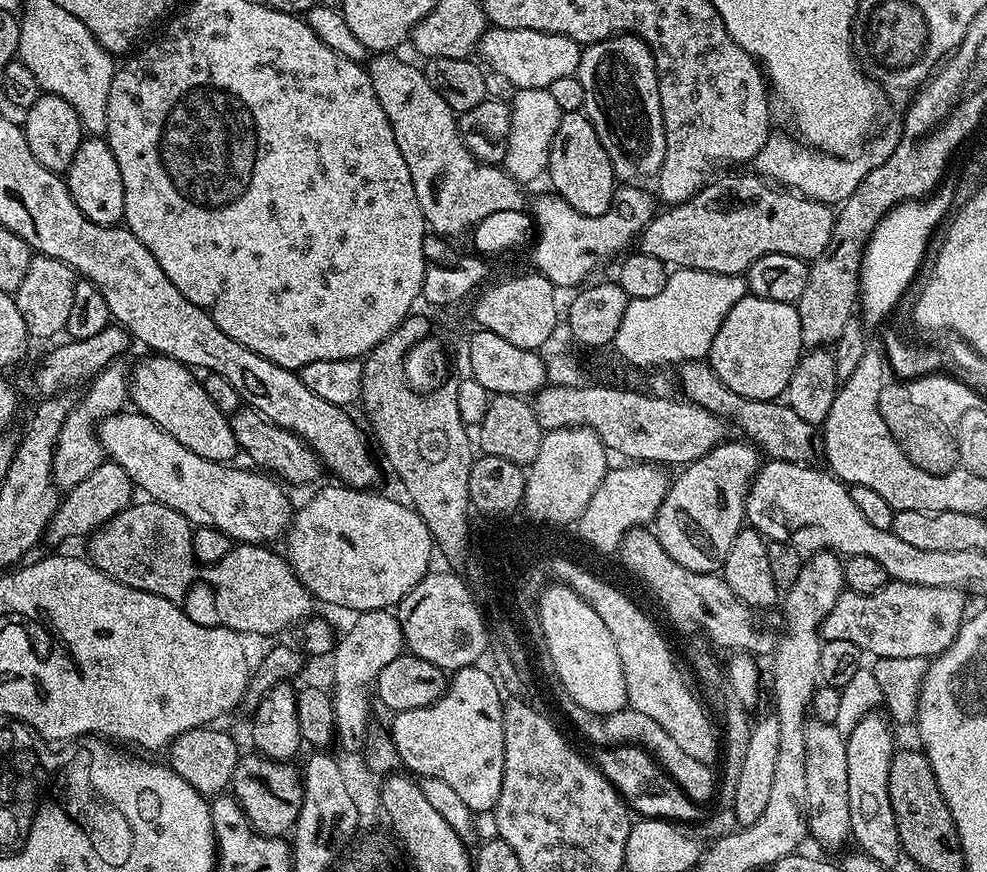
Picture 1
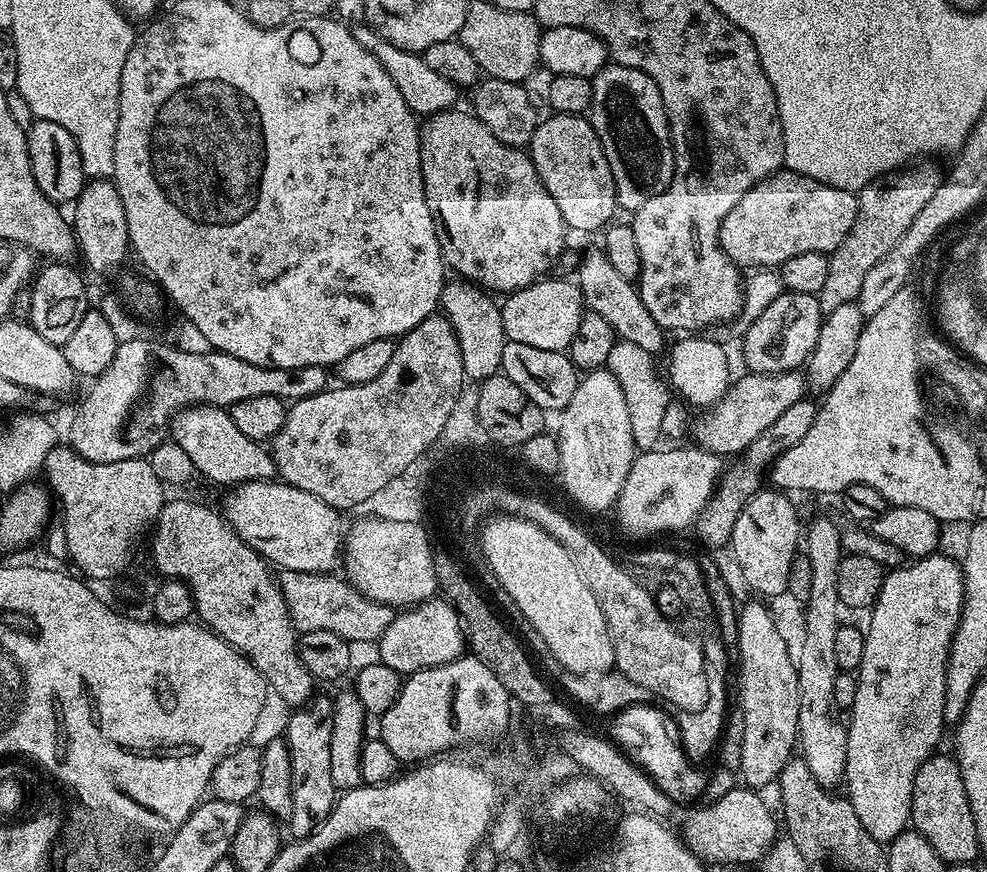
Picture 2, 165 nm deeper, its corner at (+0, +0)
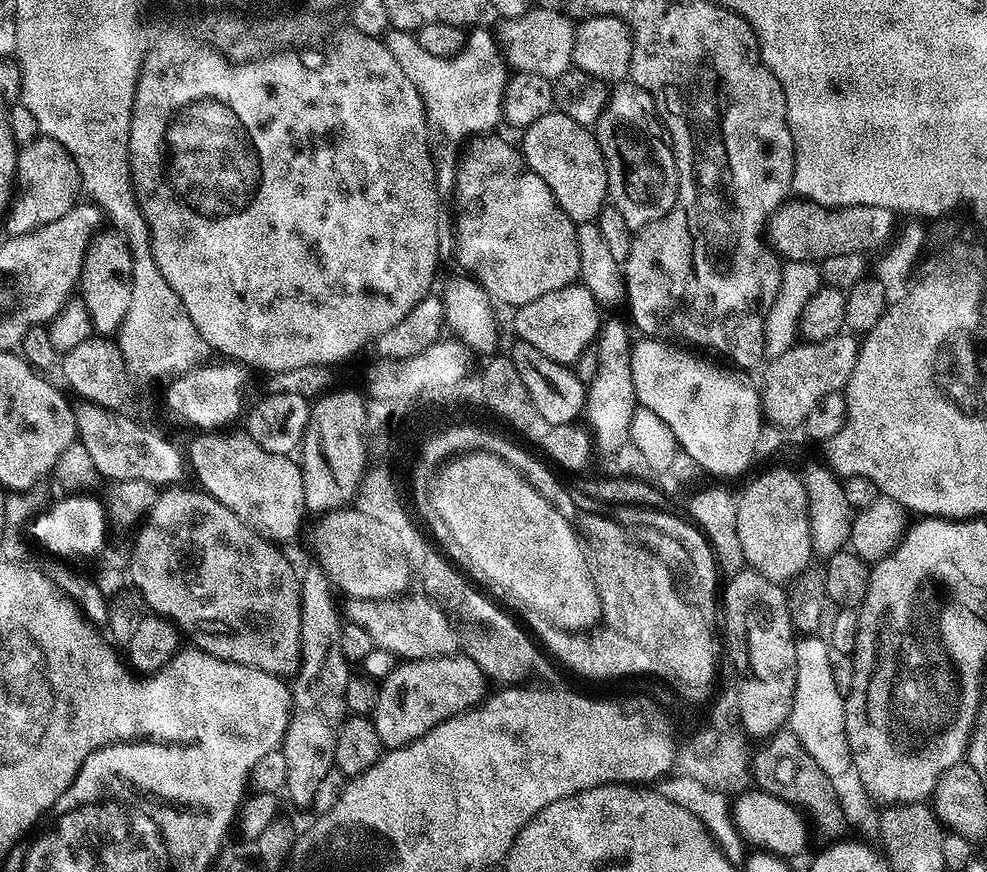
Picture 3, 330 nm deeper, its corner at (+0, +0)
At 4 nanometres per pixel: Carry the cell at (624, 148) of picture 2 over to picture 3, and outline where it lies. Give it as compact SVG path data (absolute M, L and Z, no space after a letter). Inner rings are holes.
M631 82L615 85L611 89L606 110L602 110L594 126L594 135L604 159L608 179L608 200L611 207L616 208L620 217L624 219L625 226L629 230L639 230L650 222L661 220L676 201L676 159L664 126L660 123L660 115L656 113L654 102L646 94L646 90Z

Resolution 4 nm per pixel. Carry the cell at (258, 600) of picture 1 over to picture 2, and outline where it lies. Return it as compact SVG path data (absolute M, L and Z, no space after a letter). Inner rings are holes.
M283 570L279 573L280 593L284 595L284 605L297 633L316 630L333 631L353 645L364 644L367 640L379 641L380 635L390 626L394 609L389 604L379 604L366 598L347 579L327 572L299 572Z

